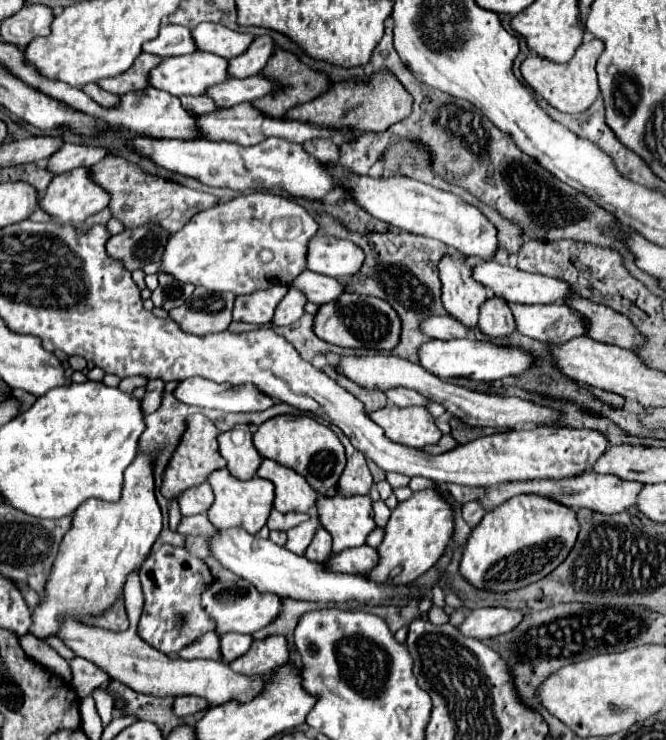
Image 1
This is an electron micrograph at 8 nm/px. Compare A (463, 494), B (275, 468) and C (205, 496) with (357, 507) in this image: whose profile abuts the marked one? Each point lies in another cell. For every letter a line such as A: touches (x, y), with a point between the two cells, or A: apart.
A: apart
B: touches (315, 503)
C: apart

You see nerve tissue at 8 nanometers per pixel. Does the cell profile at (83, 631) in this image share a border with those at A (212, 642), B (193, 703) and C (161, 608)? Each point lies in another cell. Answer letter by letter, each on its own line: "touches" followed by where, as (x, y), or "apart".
A: touches (199, 658)
B: touches (194, 695)
C: touches (151, 645)

